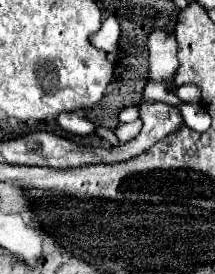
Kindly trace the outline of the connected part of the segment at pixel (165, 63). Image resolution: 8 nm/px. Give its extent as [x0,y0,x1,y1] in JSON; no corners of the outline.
[148,29,178,87]

